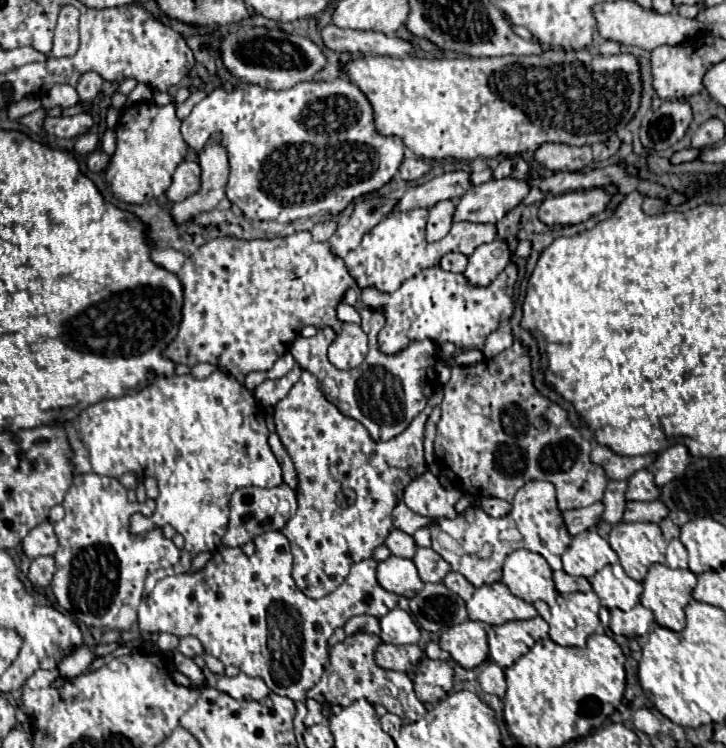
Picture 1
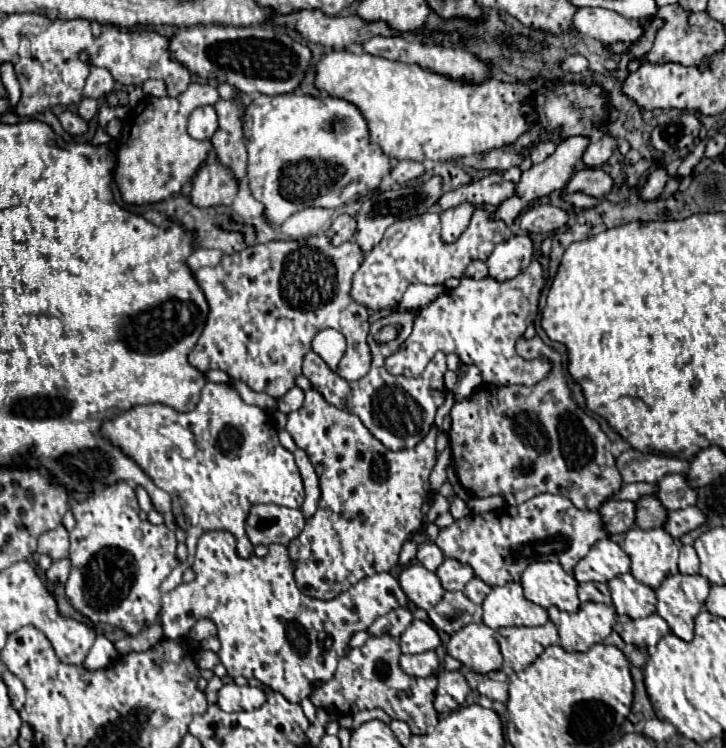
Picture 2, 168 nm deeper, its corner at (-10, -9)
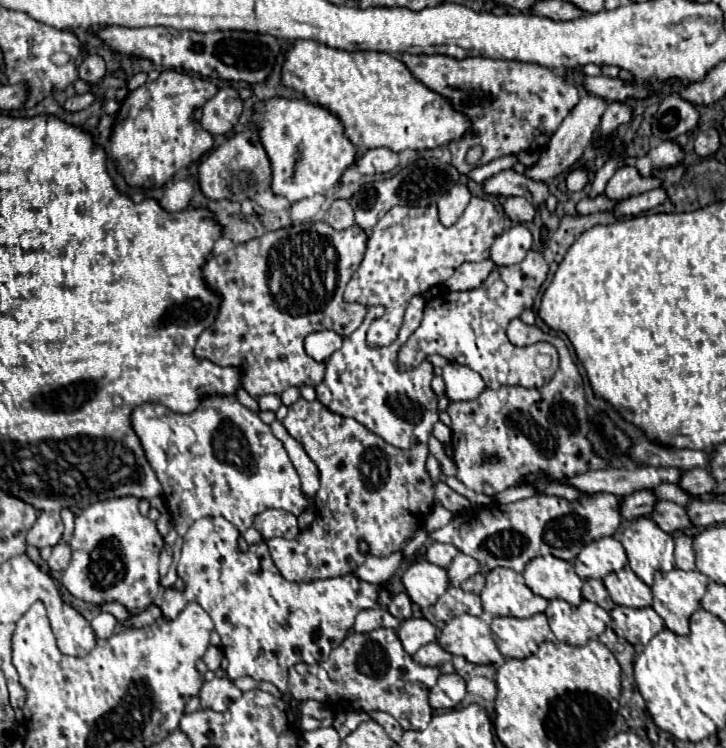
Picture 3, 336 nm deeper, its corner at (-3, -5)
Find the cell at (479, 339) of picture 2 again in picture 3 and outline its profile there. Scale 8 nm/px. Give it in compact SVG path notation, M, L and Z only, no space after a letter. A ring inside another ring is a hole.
M529 250L523 262L513 266L495 268L489 278L477 288L467 292L443 292L429 300L421 326L399 350L399 370L419 366L429 354L439 354L449 362L469 366L479 372L487 388L499 386L523 386L541 388L545 386L557 366L557 350L549 342L537 342L531 346L515 346L509 342L505 330L513 318L519 318L523 310L531 308L541 284L549 272L547 262L539 250Z

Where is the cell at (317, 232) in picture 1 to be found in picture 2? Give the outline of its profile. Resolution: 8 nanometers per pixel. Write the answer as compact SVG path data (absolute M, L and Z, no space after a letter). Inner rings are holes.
M342 214L342 216L338 216L338 218L332 222L332 226L330 226L330 230L326 232L326 236L330 238L332 246L340 246L340 244L352 240L354 230L356 230L356 222L354 222L354 218Z

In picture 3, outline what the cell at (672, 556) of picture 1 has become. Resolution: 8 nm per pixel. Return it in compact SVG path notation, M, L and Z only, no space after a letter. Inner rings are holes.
M681 534L675 538L675 562L681 570L695 570L695 552L691 536Z

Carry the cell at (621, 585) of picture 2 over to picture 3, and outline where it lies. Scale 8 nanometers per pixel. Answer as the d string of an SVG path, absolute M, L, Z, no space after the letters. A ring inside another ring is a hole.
M625 566L619 572L607 574L603 578L603 582L605 582L605 588L607 588L611 600L619 606L645 608L645 606L651 606L651 602L653 602L651 588L641 578L637 578L629 566Z

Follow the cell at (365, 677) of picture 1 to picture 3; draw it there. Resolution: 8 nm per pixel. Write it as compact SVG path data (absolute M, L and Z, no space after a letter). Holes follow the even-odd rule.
M377 628L365 634L349 632L327 660L307 666L299 662L289 670L289 694L297 702L317 700L337 712L373 712L383 710L391 714L403 730L425 730L433 710L429 706L429 690L439 678L439 668L417 664L401 646L393 628Z

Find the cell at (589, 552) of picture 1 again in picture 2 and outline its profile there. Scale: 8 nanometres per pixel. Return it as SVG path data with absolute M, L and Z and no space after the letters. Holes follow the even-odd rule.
M602 538L576 564L574 578L578 582L608 582L624 572L630 572L628 554L610 538Z

